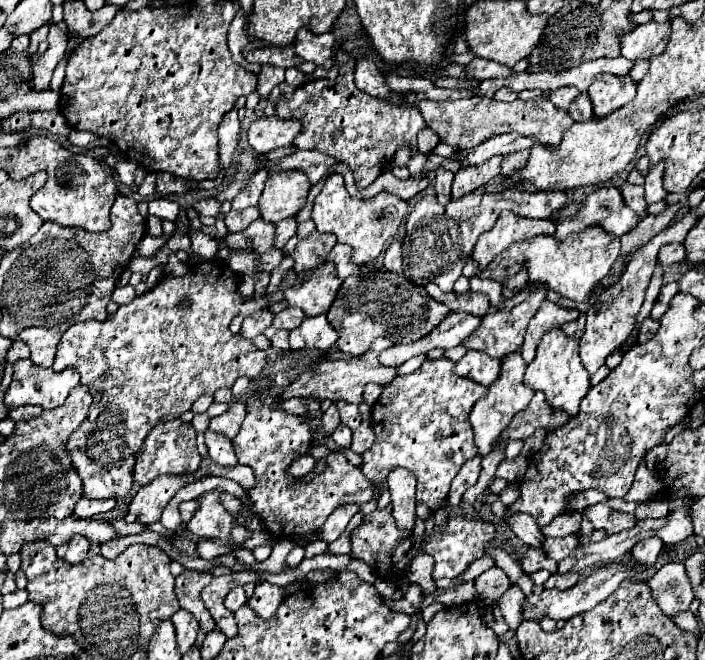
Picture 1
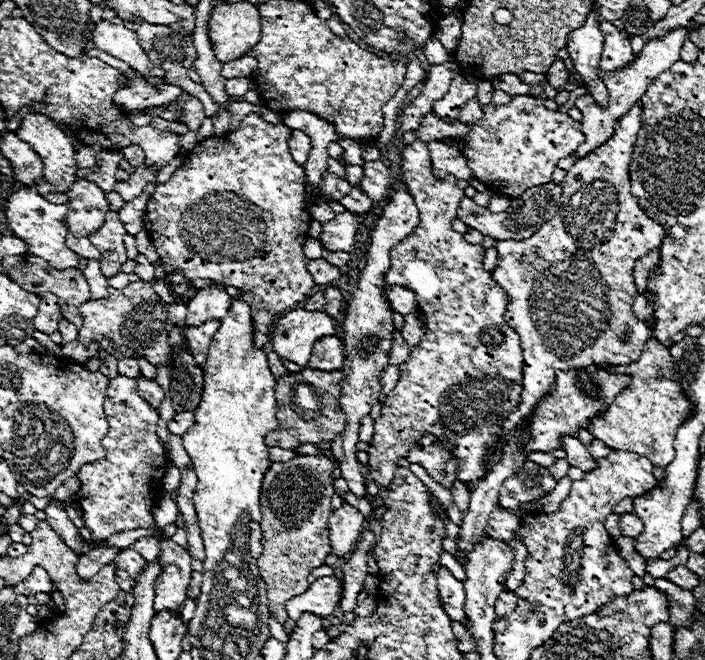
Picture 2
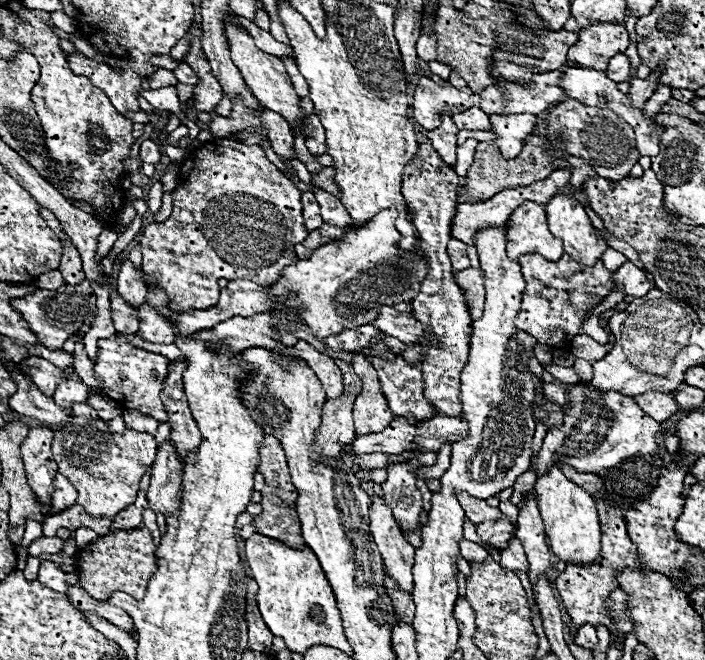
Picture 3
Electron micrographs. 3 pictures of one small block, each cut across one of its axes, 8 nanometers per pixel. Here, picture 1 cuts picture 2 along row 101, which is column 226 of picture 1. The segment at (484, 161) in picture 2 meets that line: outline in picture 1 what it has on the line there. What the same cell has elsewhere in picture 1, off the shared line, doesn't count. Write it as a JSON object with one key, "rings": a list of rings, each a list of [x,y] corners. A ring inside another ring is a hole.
{"rings":[[[204,492],[200,496],[202,504],[186,524],[186,530],[198,538],[220,538],[224,542],[232,542],[232,516],[222,508],[218,496],[220,492]]]}

